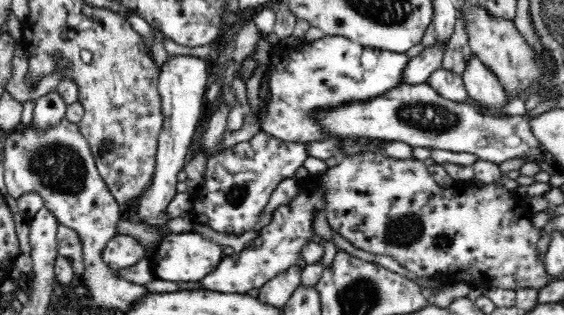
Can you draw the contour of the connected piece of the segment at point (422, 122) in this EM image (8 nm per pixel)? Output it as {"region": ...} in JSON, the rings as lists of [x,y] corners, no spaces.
{"region":[[[427,82],[401,84],[394,87],[394,89],[390,89],[388,93],[376,97],[376,99],[370,99],[370,101],[364,101],[364,103],[350,101],[350,103],[344,103],[340,107],[334,107],[334,109],[316,111],[312,116],[318,120],[322,132],[334,134],[334,137],[364,136],[393,142],[402,141],[413,148],[425,147],[432,150],[445,149],[454,153],[471,153],[478,156],[479,160],[492,162],[496,165],[516,158],[522,158],[526,160],[526,163],[530,162],[538,165],[546,161],[539,141],[531,131],[529,124],[531,120],[530,111],[527,111],[525,115],[502,114],[496,116],[493,113],[477,109],[467,102],[446,99],[438,94]]]}

